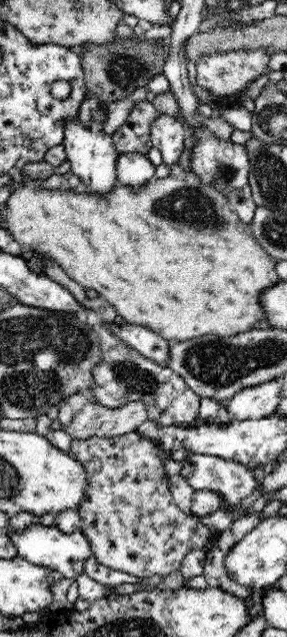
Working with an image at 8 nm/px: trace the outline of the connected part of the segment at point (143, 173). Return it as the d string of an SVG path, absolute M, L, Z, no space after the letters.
M142 153L119 154L116 160L120 184L132 188L142 188L152 178L156 179L156 167L148 159L148 155Z

